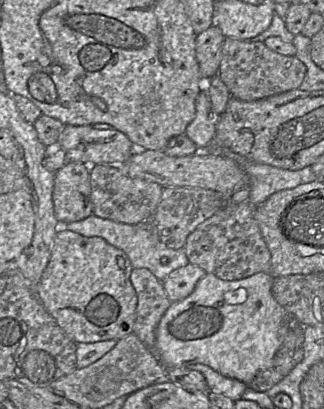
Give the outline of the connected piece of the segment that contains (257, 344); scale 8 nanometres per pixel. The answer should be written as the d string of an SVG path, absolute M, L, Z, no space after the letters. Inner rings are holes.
M258 272L234 281L205 273L190 295L170 303L157 326L154 352L161 363L166 368L204 364L223 376L248 385L260 371L271 365L281 345L281 327L288 316L272 294L273 279L269 272Z

